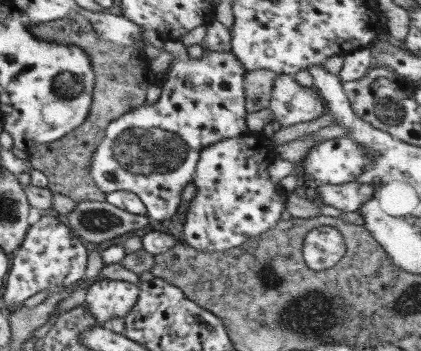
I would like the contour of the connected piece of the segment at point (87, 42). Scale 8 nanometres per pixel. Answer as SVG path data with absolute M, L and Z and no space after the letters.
M74 16L50 21L48 24L32 26L29 30L35 35L36 39L42 39L56 45L60 43L77 45L88 54L95 73L93 100L88 117L72 132L58 139L56 143L52 143L52 145L56 145L58 151L52 149L50 155L56 157L56 161L60 161L60 167L42 169L46 175L58 175L56 179L62 179L62 173L72 173L72 177L76 177L76 183L74 185L47 185L47 188L52 192L67 195L76 203L81 201L105 201L105 194L98 189L89 174L93 153L105 136L106 126L111 121L118 119L123 113L146 103L146 87L148 84L158 83L158 76L149 72L148 60L142 51L136 47L123 46L100 39L95 27L90 25L87 17Z

